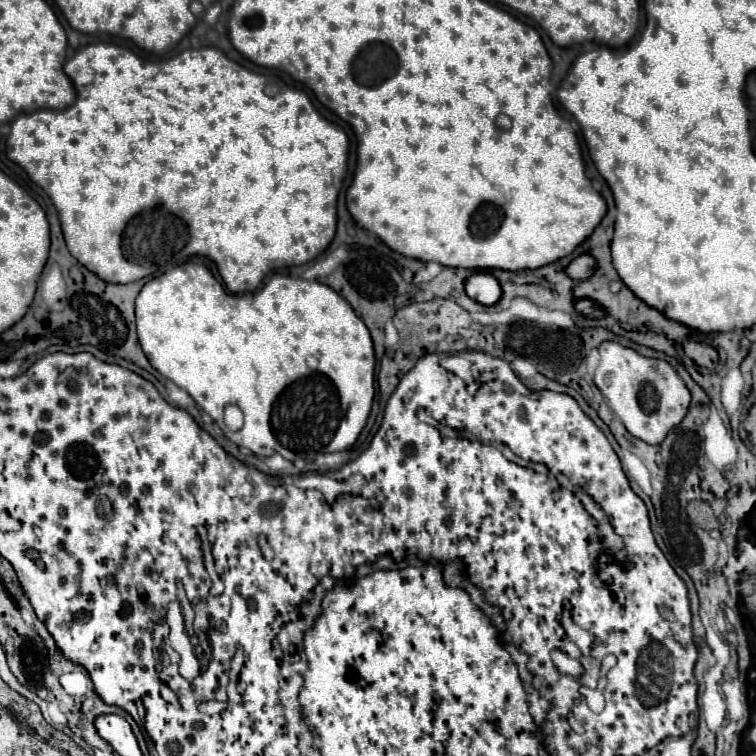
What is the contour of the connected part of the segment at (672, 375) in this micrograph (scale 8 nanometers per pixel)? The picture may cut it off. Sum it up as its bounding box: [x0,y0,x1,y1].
[595,341,691,445]

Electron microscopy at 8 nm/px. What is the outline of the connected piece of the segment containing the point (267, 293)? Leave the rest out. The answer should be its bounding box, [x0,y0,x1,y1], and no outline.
[135,261,375,461]

